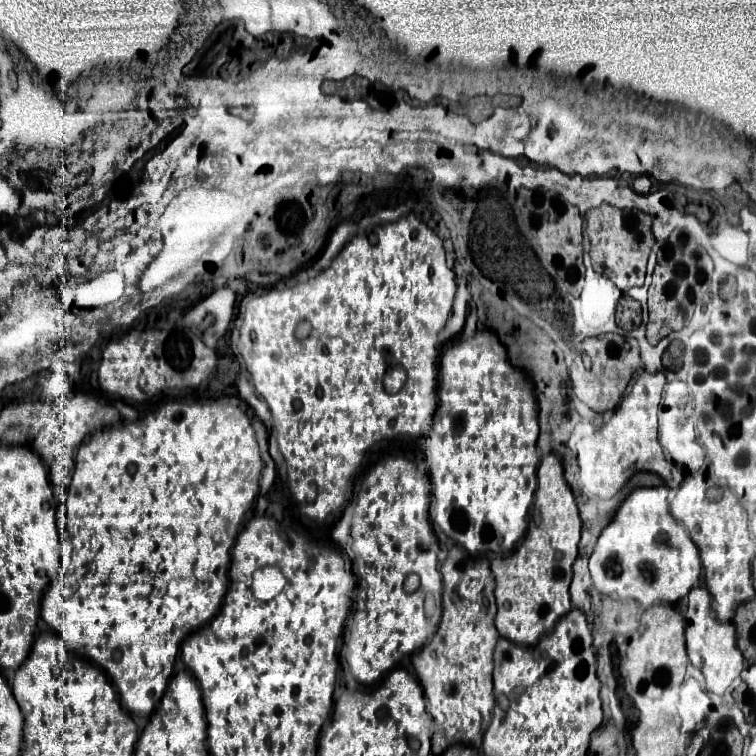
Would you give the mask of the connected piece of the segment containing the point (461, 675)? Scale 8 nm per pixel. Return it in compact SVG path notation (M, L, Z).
M451 546L441 564L443 574L443 616L435 636L413 654L411 662L423 686L427 710L435 720L431 746L441 754L453 744L473 744L481 748L481 738L489 726L493 698L493 648L497 640L495 628L495 596L493 574L487 556L471 556L459 546Z

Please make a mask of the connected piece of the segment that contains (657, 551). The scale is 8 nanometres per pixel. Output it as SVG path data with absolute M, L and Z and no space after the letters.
M663 484L659 488L633 488L629 492L611 522L599 534L589 558L593 588L597 592L615 592L621 598L637 600L641 606L651 606L657 602L673 604L699 584L699 552L691 536L687 536L687 530L669 512L677 490Z

